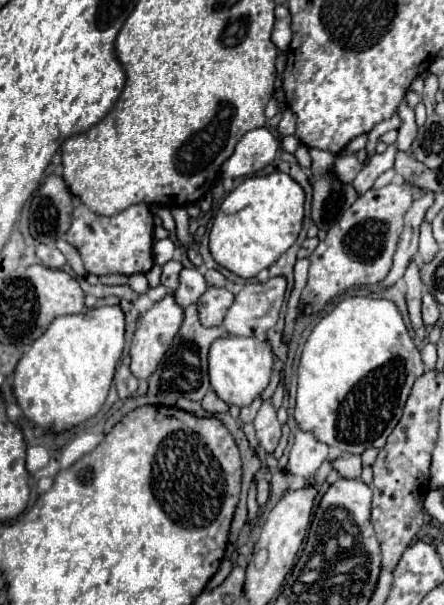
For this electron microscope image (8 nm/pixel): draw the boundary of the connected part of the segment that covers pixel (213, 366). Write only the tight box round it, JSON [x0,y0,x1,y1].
[209,337,273,407]

